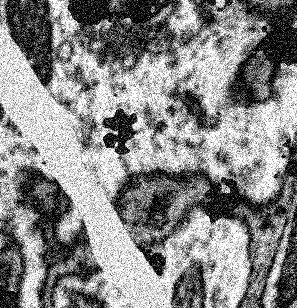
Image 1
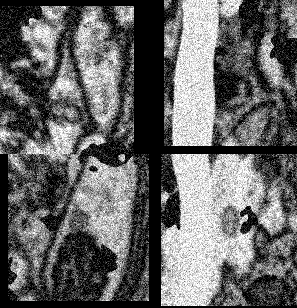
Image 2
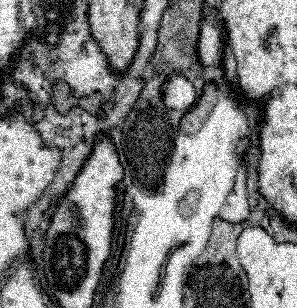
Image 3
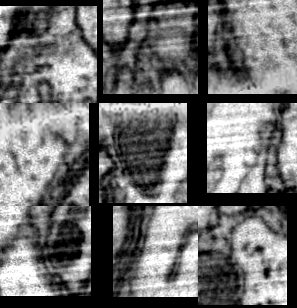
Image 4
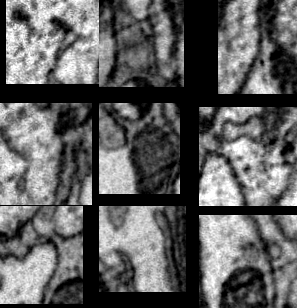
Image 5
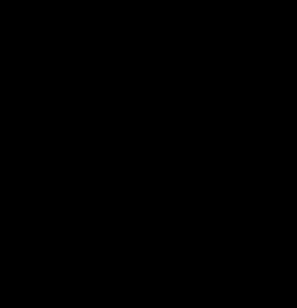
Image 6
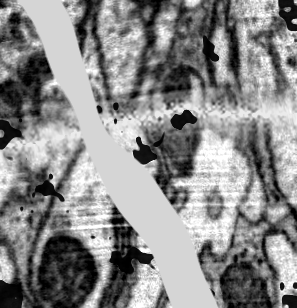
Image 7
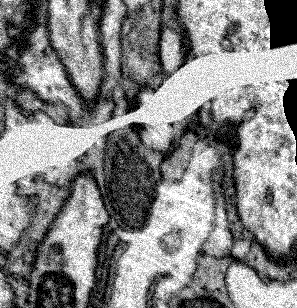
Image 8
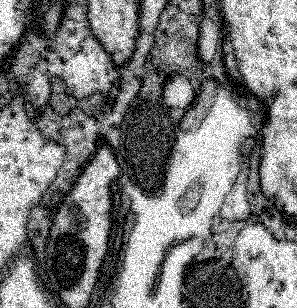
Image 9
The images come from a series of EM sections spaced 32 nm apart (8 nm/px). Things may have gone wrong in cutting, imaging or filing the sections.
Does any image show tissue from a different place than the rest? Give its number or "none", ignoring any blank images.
1

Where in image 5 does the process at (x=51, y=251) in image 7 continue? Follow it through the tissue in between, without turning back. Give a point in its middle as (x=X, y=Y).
(x=235, y=279)

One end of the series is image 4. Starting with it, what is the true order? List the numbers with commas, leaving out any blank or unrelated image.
4, 9, 3, 8, 5, 7, 2

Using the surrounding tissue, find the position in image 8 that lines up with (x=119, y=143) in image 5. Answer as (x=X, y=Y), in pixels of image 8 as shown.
(x=167, y=180)

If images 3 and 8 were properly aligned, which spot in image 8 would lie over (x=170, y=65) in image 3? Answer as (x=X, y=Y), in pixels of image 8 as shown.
(x=136, y=80)

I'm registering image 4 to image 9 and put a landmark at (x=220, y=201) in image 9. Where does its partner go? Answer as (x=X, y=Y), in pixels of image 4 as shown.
(x=237, y=187)

